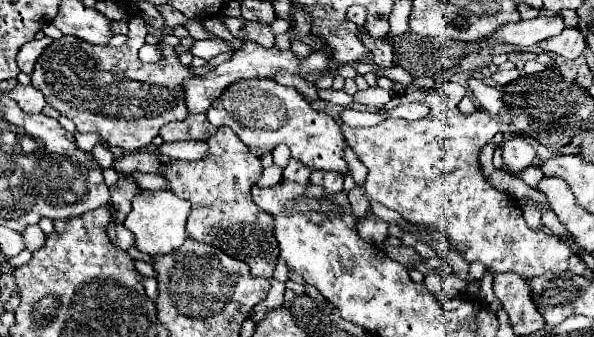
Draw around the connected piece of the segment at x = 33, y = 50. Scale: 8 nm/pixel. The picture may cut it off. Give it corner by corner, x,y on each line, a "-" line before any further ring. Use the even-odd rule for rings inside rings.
48,36
40,38
40,40
32,40
32,42
26,42
26,44
20,48
18,56
16,56
18,68
20,68
22,72
30,74
30,72
34,70
34,62
36,62
36,58
42,54
42,50
44,50
44,48
46,48
50,42
52,42
52,38
48,38

